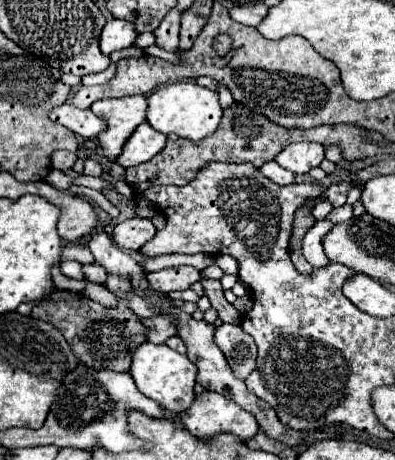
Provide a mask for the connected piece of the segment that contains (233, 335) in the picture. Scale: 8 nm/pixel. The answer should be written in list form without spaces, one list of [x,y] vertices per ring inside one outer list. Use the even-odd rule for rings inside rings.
[[[220,325],[216,327],[216,343],[222,349],[230,369],[236,377],[246,379],[256,363],[256,343],[240,325]]]

